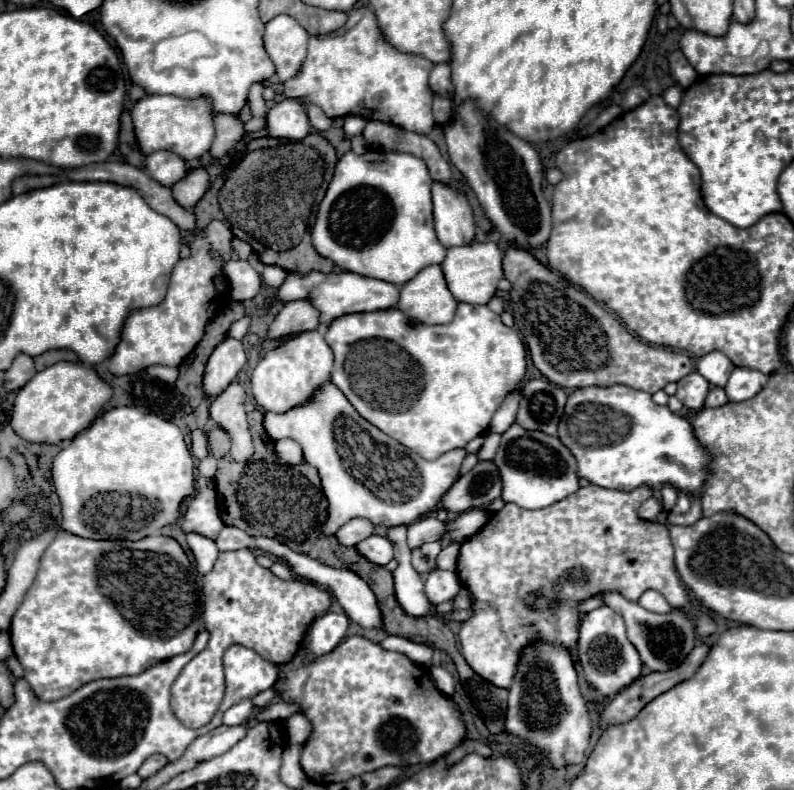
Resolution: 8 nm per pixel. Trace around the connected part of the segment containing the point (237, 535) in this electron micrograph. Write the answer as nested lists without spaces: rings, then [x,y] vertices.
[[[226,526],[220,536],[216,538],[216,546],[220,550],[242,550],[242,548],[262,548],[262,540],[254,540],[250,536],[246,536],[246,532],[242,532],[240,528],[234,526]]]

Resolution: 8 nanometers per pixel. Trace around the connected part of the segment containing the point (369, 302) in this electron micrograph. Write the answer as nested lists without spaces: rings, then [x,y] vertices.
[[[296,270],[286,272],[286,278],[282,286],[266,300],[264,310],[272,308],[276,302],[288,304],[296,300],[310,300],[314,308],[320,314],[320,330],[324,332],[336,318],[342,318],[346,314],[360,314],[360,312],[374,312],[374,310],[388,310],[398,302],[398,286],[386,284],[382,280],[364,278],[352,272],[332,272],[332,274],[320,274],[320,272],[308,272],[300,274]]]

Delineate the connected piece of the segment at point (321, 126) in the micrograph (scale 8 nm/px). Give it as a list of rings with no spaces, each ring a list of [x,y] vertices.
[[[310,104],[308,106],[308,118],[310,118],[310,122],[312,122],[312,126],[316,128],[316,130],[328,130],[330,126],[332,126],[332,122],[334,120],[330,120],[318,106],[314,106],[314,104]]]

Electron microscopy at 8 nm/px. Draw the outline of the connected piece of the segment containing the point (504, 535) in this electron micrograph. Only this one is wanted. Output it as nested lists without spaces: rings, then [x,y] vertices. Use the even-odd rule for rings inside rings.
[[[588,484],[548,508],[526,510],[518,508],[516,504],[506,504],[500,512],[492,514],[486,526],[462,544],[456,568],[458,578],[464,586],[472,590],[474,596],[474,616],[462,624],[458,634],[462,654],[468,666],[490,684],[498,688],[508,688],[514,676],[514,664],[518,664],[518,652],[538,636],[546,636],[546,640],[558,640],[558,644],[566,644],[572,656],[576,656],[576,604],[584,598],[608,590],[620,592],[630,602],[638,602],[638,598],[646,590],[656,590],[666,598],[672,608],[682,610],[694,620],[694,628],[700,636],[714,634],[718,628],[716,622],[708,614],[694,610],[694,606],[690,604],[688,592],[674,566],[674,548],[666,528],[642,520],[636,514],[638,504],[648,500],[652,494],[654,492],[650,488],[636,488],[634,492],[624,492]],[[534,596],[546,596],[548,600],[560,600],[562,604],[556,612],[532,612],[528,610],[528,604]]]

